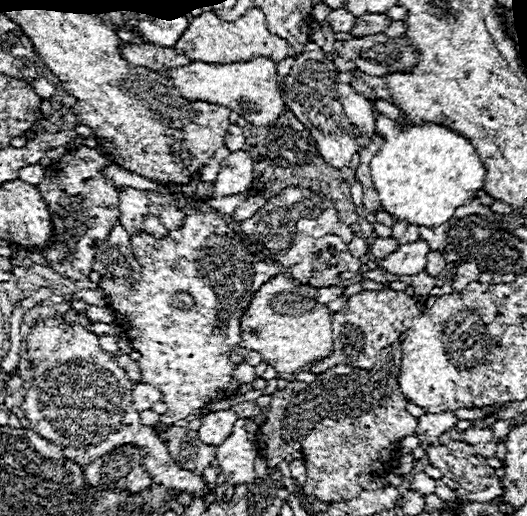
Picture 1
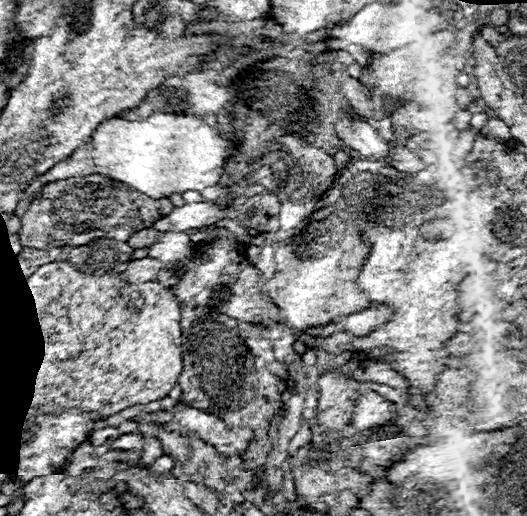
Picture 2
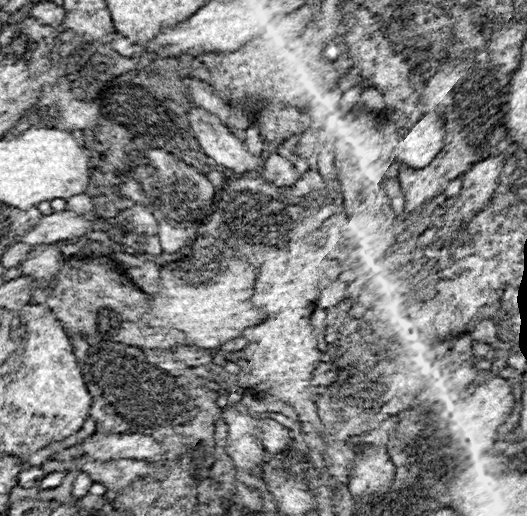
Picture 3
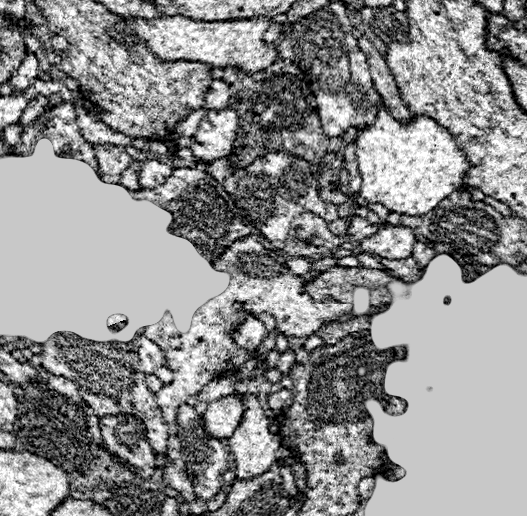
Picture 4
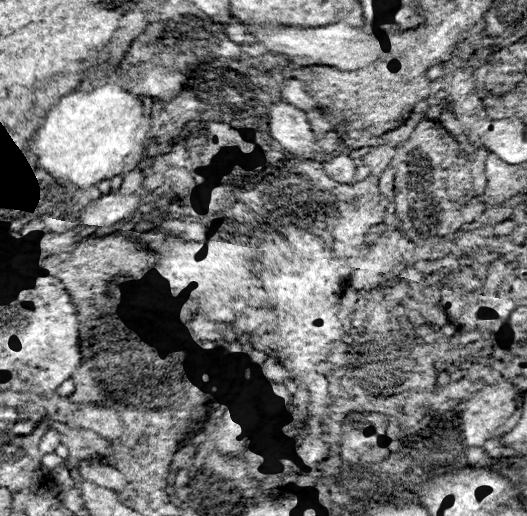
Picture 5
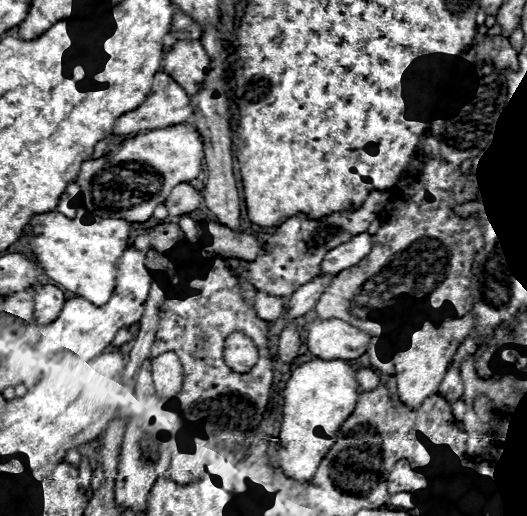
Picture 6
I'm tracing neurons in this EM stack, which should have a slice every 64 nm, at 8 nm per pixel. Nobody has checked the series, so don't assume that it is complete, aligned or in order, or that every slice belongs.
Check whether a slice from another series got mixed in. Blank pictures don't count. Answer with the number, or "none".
6

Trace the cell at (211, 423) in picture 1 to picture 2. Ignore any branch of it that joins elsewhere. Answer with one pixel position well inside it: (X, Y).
(372, 412)

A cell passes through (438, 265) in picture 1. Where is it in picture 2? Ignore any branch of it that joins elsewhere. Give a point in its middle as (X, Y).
(149, 238)

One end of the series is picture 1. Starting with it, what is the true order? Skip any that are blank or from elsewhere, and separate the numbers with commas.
1, 4, 5, 3, 2

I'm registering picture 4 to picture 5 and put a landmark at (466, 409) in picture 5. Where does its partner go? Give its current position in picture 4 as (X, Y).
(13, 392)

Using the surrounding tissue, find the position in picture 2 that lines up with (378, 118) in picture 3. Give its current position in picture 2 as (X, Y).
(506, 144)

